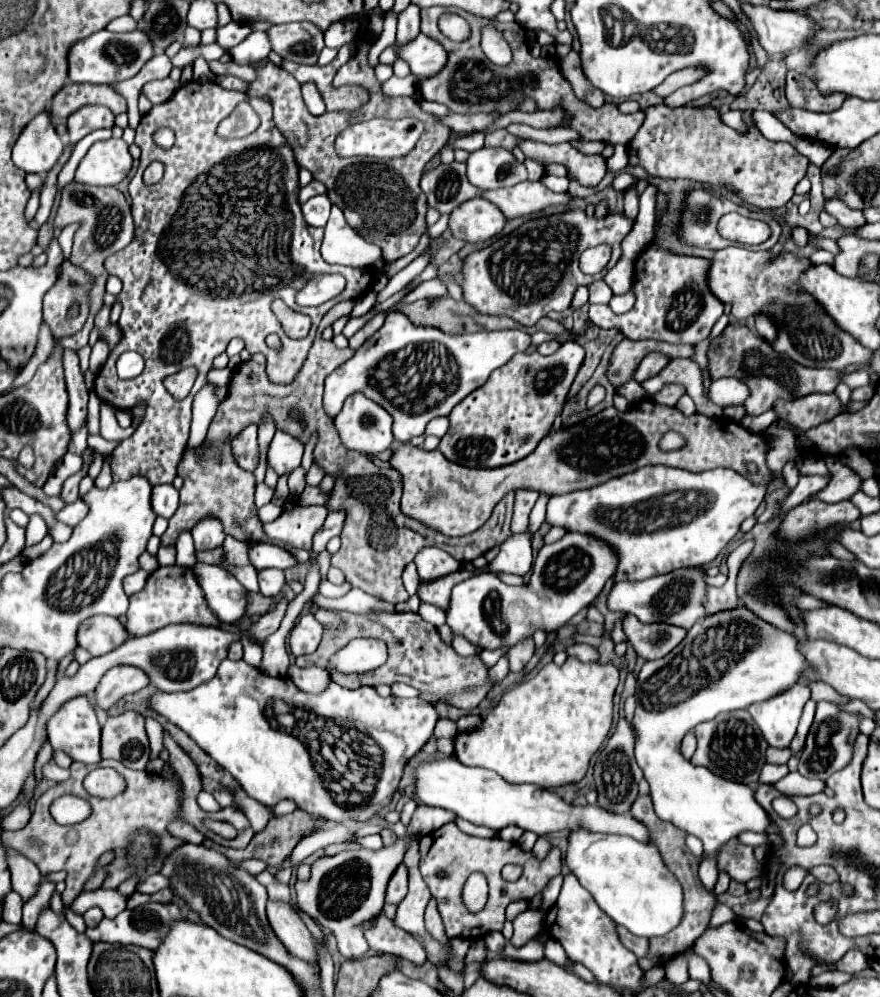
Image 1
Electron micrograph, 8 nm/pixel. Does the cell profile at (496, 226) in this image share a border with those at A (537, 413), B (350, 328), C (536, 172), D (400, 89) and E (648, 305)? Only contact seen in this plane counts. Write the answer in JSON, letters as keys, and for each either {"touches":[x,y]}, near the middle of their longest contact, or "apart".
{"A":"apart","B":"apart","C":"apart","D":"apart","E":"apart"}

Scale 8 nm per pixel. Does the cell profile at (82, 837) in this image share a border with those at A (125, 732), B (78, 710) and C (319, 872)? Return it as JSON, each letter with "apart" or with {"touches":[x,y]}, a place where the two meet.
{"A":{"touches":[124,764]},"B":{"touches":[84,762]},"C":"apart"}

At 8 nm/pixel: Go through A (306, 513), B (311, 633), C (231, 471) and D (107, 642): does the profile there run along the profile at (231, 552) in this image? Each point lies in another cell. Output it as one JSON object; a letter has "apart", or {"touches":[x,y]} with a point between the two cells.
{"A":"apart","B":"apart","C":{"touches":[236,538]},"D":"apart"}

